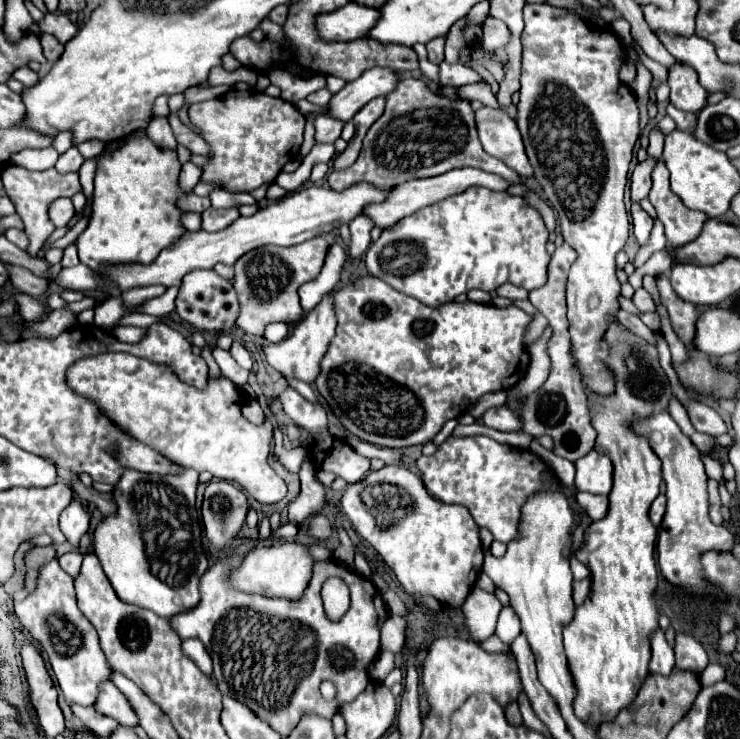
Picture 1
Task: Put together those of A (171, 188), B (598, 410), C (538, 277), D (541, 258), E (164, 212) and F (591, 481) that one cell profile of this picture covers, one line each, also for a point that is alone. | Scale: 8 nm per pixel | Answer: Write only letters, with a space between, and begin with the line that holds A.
A E
B
C D
F

